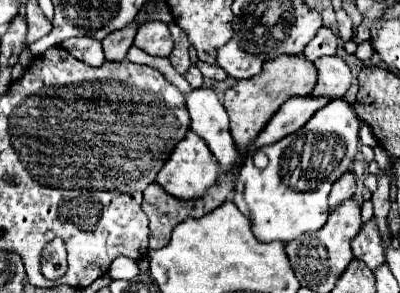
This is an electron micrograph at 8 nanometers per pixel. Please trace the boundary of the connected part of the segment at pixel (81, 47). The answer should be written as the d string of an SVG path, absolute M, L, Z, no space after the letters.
M75 37L75 39L67 39L63 43L63 47L73 55L77 57L79 61L91 65L91 67L97 67L97 65L103 65L105 61L105 55L103 55L103 49L101 49L101 41L93 39L93 37Z

